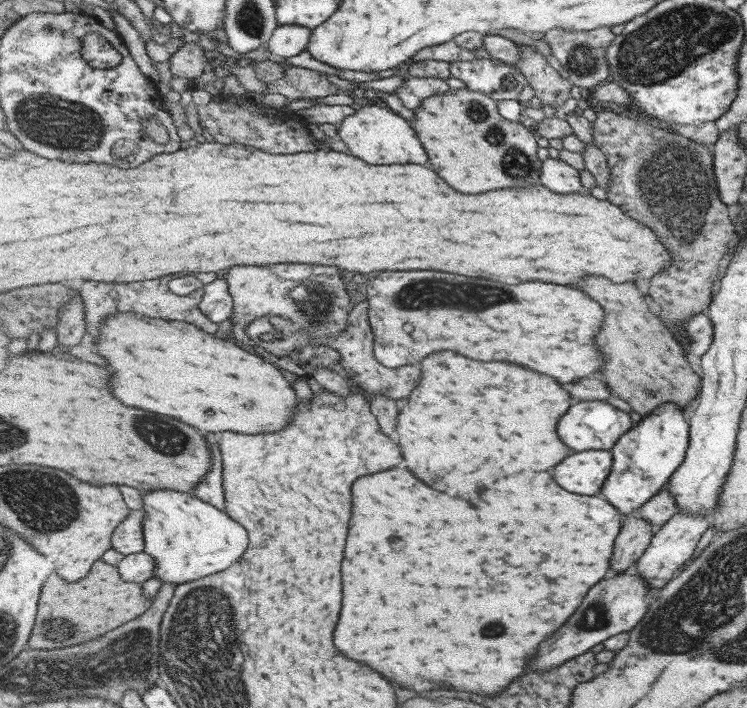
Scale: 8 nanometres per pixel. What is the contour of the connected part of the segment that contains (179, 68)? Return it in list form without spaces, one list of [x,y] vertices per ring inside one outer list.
[[[185,43],[177,50],[170,60],[170,72],[179,78],[187,78],[189,81],[194,80],[205,72],[207,66],[207,56],[203,48],[197,43]]]

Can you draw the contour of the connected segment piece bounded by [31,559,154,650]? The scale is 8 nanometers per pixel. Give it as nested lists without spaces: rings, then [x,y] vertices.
[[[99,559],[91,574],[83,582],[65,582],[57,574],[47,580],[43,598],[39,602],[39,618],[33,634],[31,648],[35,650],[59,650],[59,646],[75,646],[95,640],[123,624],[135,620],[151,608],[154,600],[143,595],[139,582],[123,580],[118,565]]]

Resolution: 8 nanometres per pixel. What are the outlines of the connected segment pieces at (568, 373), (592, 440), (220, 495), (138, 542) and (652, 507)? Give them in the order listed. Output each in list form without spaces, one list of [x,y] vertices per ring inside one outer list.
[[[433,270],[415,272],[382,271],[365,286],[366,302],[369,302],[369,323],[374,330],[376,358],[389,368],[401,368],[421,362],[433,352],[455,350],[475,360],[505,360],[517,362],[527,368],[551,374],[559,382],[569,384],[579,378],[591,376],[603,364],[593,336],[603,324],[605,312],[599,302],[587,298],[581,290],[547,282],[525,282],[509,286],[485,278],[467,278],[459,274],[443,274]]]
[[[579,400],[571,406],[571,412],[567,412],[566,416],[563,422],[559,422],[559,434],[563,434],[563,442],[567,442],[567,446],[577,450],[577,453],[586,450],[611,451],[618,444],[619,438],[634,428],[629,412],[619,410],[602,400]]]
[[[211,432],[211,446],[215,450],[215,470],[211,470],[203,482],[199,482],[199,486],[195,486],[193,492],[197,492],[196,496],[203,499],[203,502],[209,502],[213,506],[217,506],[219,510],[227,512],[225,508],[225,492],[224,488],[224,478],[223,478],[223,462],[221,462],[221,452],[217,448],[217,440],[215,440],[215,434]]]
[[[143,508],[132,510],[126,520],[119,525],[112,539],[113,548],[125,556],[143,552],[146,549],[146,535],[143,520],[147,511]]]
[[[665,485],[657,495],[647,501],[642,508],[637,509],[635,515],[651,521],[655,532],[668,523],[677,514],[677,499],[671,495],[671,489]]]

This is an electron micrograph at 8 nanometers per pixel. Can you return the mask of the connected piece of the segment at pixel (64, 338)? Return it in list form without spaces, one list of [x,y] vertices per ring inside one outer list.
[[[81,298],[71,302],[69,306],[66,306],[66,310],[63,310],[63,317],[60,318],[56,332],[59,335],[59,348],[63,352],[67,348],[81,344],[81,340],[85,338],[85,334],[88,332],[87,316]]]

